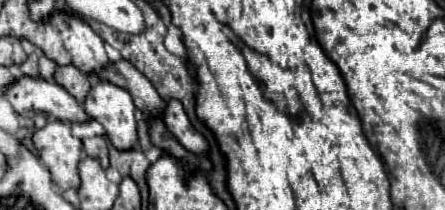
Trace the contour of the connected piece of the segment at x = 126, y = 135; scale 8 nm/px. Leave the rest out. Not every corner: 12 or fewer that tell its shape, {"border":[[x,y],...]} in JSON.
{"border":[[93,84],[85,112],[115,146],[135,146],[135,104],[127,90]]}

